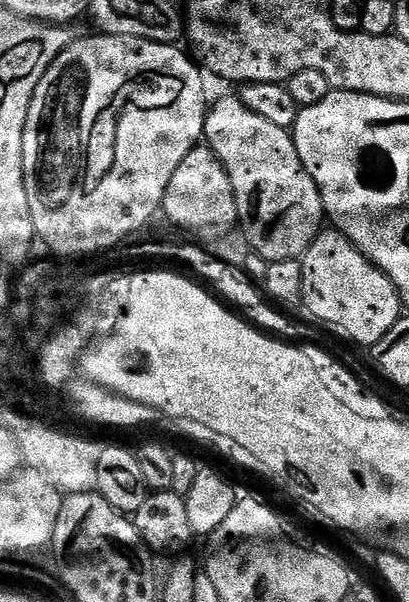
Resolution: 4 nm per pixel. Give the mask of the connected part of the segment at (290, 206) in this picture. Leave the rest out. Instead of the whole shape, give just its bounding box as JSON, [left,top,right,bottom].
[204,96,326,264]

